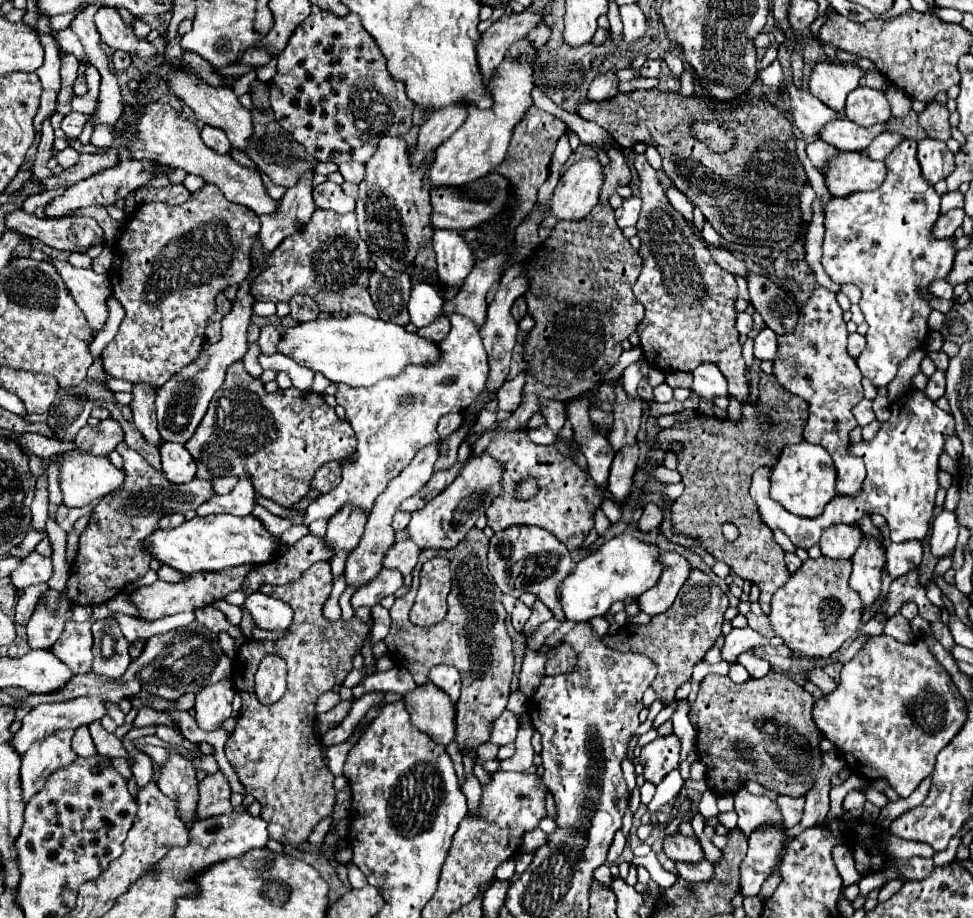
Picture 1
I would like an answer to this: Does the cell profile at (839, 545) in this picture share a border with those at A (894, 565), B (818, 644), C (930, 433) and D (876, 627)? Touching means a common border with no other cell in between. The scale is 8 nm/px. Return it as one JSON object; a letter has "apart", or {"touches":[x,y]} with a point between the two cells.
{"A":"apart","B":{"touches":[837,558]},"C":{"touches":[829,527]},"D":"apart"}

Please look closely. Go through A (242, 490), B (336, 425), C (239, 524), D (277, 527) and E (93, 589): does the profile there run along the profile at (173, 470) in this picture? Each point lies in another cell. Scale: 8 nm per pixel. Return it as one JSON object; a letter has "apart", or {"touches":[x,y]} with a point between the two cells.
{"A":"apart","B":{"touches":[192,458]},"C":"apart","D":"apart","E":{"touches":[174,483]}}

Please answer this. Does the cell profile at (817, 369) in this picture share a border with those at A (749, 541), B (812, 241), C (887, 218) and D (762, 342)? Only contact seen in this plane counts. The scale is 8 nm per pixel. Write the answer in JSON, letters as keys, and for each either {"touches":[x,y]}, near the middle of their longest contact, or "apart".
{"A":{"touches":[799,397]},"B":{"touches":[827,289]},"C":{"touches":[858,368]},"D":{"touches":[777,347]}}

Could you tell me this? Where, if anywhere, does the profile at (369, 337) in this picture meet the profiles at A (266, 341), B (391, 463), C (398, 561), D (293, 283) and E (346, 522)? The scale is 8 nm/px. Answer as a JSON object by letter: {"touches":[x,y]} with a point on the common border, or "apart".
{"A":{"touches":[277,342]},"B":{"touches":[397,374]},"C":"apart","D":{"touches":[364,315]},"E":"apart"}

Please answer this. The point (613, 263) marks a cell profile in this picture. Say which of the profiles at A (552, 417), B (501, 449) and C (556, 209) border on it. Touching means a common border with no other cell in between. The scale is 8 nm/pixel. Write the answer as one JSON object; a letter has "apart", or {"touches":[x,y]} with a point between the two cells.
{"A":{"touches":[551,400]},"B":{"touches":[513,430]},"C":{"touches":[593,206]}}

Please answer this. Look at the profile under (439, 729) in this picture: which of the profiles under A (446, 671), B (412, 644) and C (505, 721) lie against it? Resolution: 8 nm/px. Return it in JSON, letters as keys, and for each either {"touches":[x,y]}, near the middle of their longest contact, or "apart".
{"A":{"touches":[443,691]},"B":{"touches":[454,721]},"C":"apart"}

